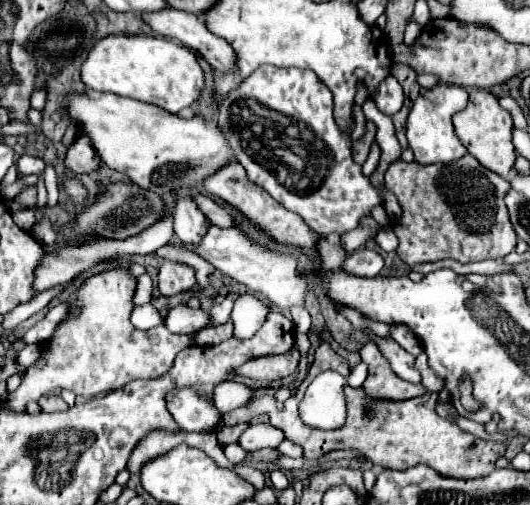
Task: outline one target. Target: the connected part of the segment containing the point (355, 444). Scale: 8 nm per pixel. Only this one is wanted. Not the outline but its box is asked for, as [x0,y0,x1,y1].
[224,376,506,478]

